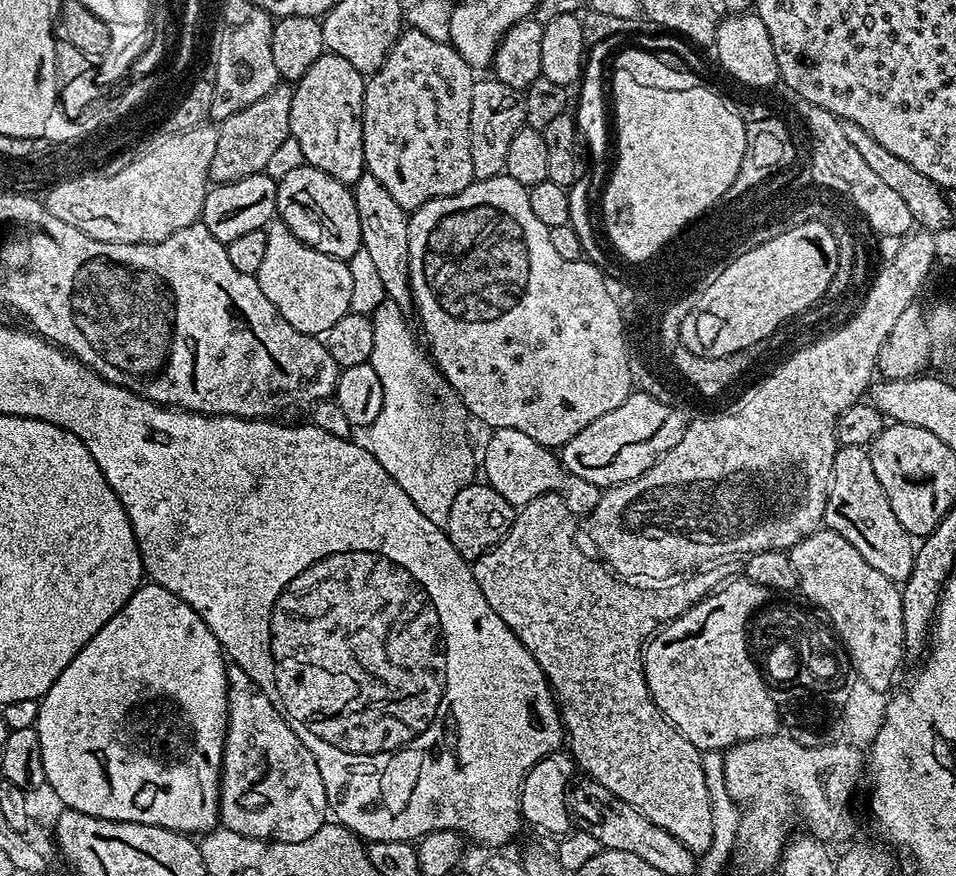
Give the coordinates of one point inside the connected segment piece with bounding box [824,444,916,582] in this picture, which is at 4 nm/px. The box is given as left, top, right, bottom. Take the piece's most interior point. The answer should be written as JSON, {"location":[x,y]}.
{"location":[856,506]}

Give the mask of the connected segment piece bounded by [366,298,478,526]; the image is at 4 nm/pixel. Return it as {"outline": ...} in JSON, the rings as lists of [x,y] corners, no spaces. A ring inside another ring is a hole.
{"outline":[[[387,298],[370,315],[374,326],[374,350],[368,363],[374,366],[382,381],[382,411],[366,430],[366,447],[374,458],[378,458],[378,462],[382,462],[382,470],[386,470],[386,474],[390,474],[390,478],[406,490],[410,502],[414,502],[414,506],[418,506],[430,522],[444,526],[450,518],[450,506],[454,498],[458,498],[458,490],[473,483],[478,476],[478,452],[468,441],[470,413],[440,369],[422,351],[421,345],[420,348],[416,345],[411,326],[404,320],[396,320],[396,315],[396,303]]]}

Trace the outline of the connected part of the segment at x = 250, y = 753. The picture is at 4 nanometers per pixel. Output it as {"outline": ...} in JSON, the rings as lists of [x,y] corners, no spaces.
{"outline":[[[229,667],[228,733],[224,735],[224,761],[220,763],[219,823],[235,836],[289,844],[310,838],[310,834],[317,832],[326,823],[329,812],[326,786],[322,786],[322,774],[318,774],[318,762],[314,754],[302,746],[302,738],[290,730],[286,718],[278,714],[274,702],[262,694],[259,686],[240,668]]]}

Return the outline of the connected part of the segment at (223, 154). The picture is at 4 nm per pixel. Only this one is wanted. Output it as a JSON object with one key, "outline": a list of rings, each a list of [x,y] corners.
{"outline":[[[278,83],[270,94],[219,123],[214,158],[211,159],[208,171],[209,179],[215,185],[238,181],[240,178],[249,177],[250,174],[264,172],[271,155],[275,153],[275,148],[291,135],[289,124],[292,89],[289,83]]]}

